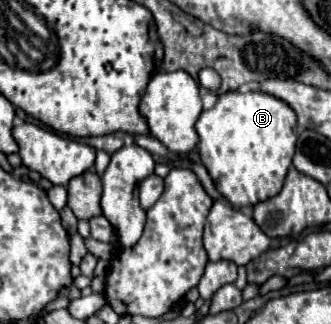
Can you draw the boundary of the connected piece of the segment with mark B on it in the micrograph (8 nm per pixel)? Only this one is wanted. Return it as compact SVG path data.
M260 91L224 93L218 97L218 103L212 109L202 111L200 119L196 121L196 131L200 137L200 161L208 169L218 193L234 209L254 207L256 203L262 203L282 191L282 183L286 179L296 151L296 115L284 101Z

